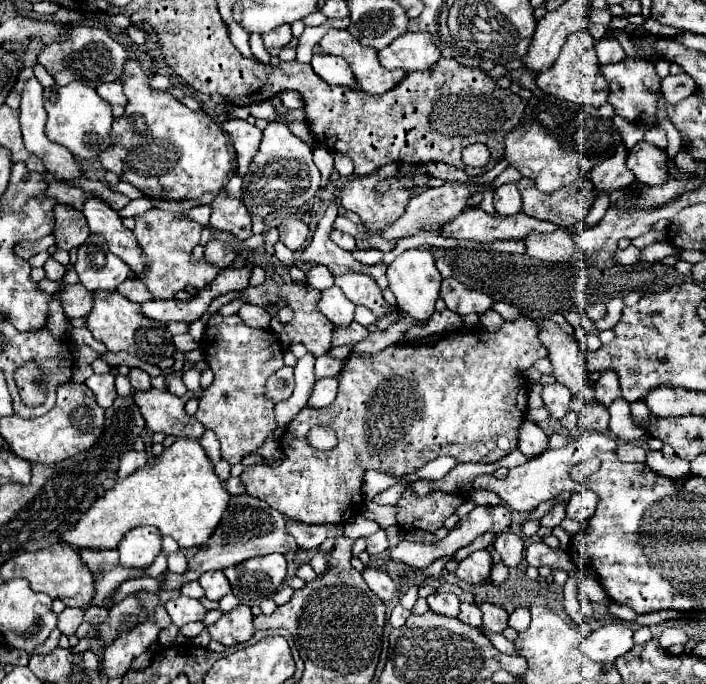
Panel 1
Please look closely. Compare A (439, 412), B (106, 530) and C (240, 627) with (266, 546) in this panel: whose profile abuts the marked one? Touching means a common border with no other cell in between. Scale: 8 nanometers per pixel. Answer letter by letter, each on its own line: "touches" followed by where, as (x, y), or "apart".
A: touches (266, 503)
B: touches (219, 520)
C: apart

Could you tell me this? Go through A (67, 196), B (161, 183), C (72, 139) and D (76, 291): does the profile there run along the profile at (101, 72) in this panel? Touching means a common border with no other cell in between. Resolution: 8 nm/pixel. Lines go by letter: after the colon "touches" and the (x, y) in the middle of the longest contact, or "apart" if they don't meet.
A: apart
B: touches (123, 68)
C: touches (74, 81)
D: apart

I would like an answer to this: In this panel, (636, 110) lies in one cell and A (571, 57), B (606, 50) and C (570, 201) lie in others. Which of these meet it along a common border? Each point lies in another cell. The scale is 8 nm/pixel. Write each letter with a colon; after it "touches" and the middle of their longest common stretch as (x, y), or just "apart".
A: touches (606, 82)
B: touches (613, 62)
C: apart

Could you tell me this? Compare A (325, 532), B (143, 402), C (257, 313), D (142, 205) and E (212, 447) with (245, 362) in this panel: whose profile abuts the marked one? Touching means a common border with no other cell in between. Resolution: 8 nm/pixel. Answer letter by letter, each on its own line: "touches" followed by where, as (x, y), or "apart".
A: apart
B: touches (199, 422)
C: touches (248, 325)
D: apart
E: touches (217, 439)

